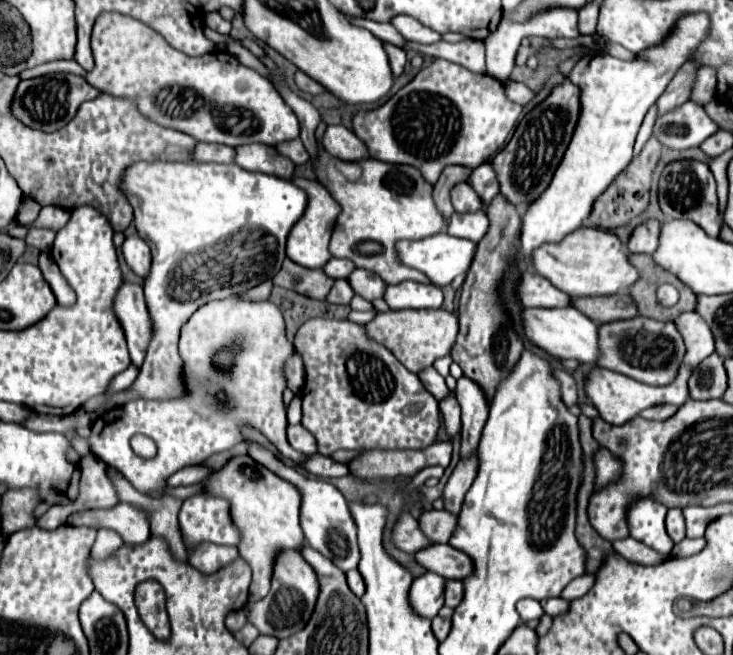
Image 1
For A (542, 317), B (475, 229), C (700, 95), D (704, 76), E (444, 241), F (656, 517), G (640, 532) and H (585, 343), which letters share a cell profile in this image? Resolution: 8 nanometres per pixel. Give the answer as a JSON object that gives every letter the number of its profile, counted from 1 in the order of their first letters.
{"A":1,"B":2,"C":3,"D":3,"E":4,"F":5,"G":5,"H":1}

